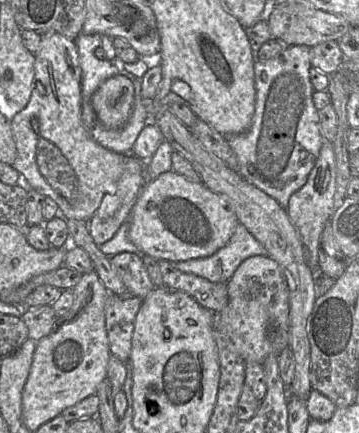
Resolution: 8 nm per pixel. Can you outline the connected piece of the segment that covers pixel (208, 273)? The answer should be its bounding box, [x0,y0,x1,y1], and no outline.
[171,223,267,283]

